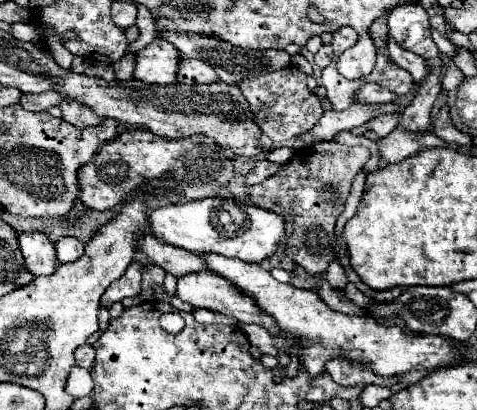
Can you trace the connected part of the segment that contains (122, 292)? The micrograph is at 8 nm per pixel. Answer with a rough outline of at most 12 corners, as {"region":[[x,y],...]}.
{"region":[[149,258],[133,262],[127,272],[105,290],[101,306],[141,292],[141,270]]}

